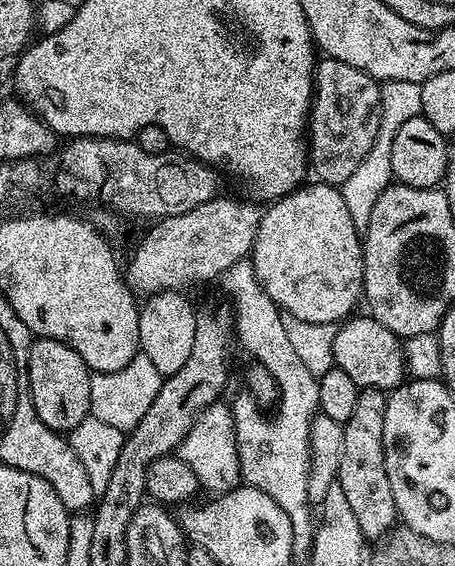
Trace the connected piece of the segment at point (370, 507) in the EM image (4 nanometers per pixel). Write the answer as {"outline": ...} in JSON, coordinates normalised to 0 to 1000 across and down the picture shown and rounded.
{"outline":[[[822,682],[791,684],[771,742],[754,749],[754,792],[738,848],[763,876],[767,896],[780,905],[802,954],[844,952],[877,922],[868,876],[859,876],[859,848],[851,848],[851,820],[842,799],[842,728],[848,701],[848,691]]]}

